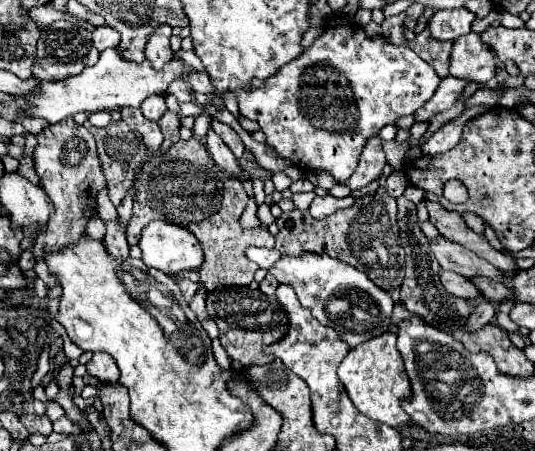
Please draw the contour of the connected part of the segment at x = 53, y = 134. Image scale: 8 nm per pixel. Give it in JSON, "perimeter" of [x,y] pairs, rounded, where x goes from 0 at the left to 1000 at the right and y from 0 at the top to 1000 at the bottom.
{"perimeter":[[[123,264],[105,277],[82,282],[79,299],[67,299],[71,326],[64,335],[64,366],[67,384],[75,392],[75,406],[82,424],[90,428],[101,477],[93,481],[86,512],[67,530],[60,561],[67,565],[67,610],[90,632],[90,659],[105,663],[116,654],[116,636],[105,636],[105,619],[93,601],[86,601],[86,565],[116,557],[123,548],[135,548],[150,534],[150,525],[161,512],[161,499],[172,481],[179,481],[179,432],[198,415],[198,397],[187,375],[179,317],[168,290],[157,277],[138,273],[138,264]]]}

